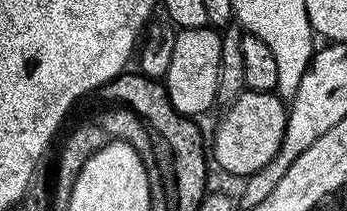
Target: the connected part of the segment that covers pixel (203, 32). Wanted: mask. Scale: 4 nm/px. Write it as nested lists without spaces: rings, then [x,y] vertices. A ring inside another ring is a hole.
[[[210,26],[176,31],[173,42],[173,59],[169,61],[165,83],[173,106],[182,116],[199,118],[199,115],[210,104],[212,106],[216,103],[215,91],[218,88],[221,48],[220,33]]]

